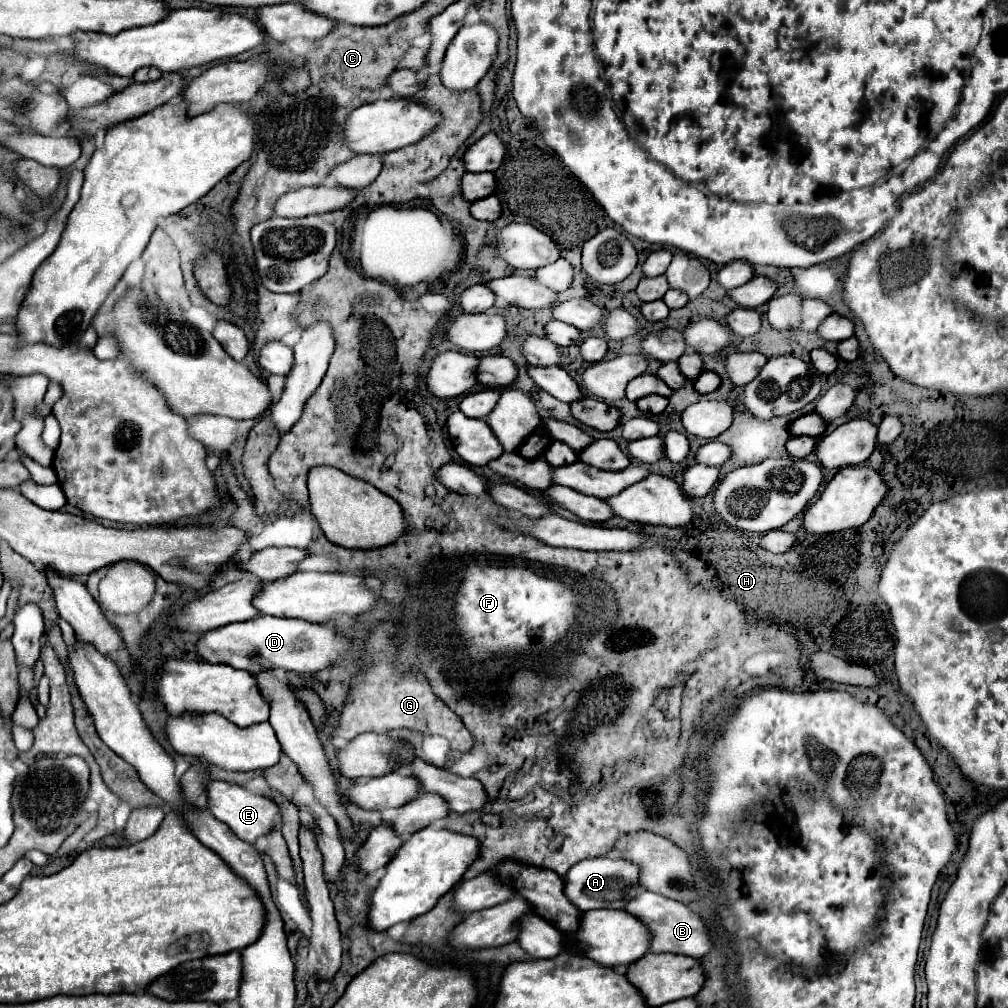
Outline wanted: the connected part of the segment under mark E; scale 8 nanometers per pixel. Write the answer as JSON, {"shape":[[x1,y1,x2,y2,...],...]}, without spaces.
{"shape":[[210,779,206,783,206,791,208,791,208,801,210,801,210,813,218,821,226,823,238,839,242,839,246,843,254,843,260,835,266,835,274,829,272,819,274,819,274,815,278,815,278,807,274,801,260,797,260,795,254,795,236,783,214,781,214,779]]}

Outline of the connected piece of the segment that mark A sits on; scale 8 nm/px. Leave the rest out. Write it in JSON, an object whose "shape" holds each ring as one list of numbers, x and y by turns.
{"shape":[[594,857,580,861,564,875,564,895,568,895,568,899,572,899,582,913,590,909,624,909,624,903,634,899,640,891,642,887,638,885,636,867,616,857]]}

